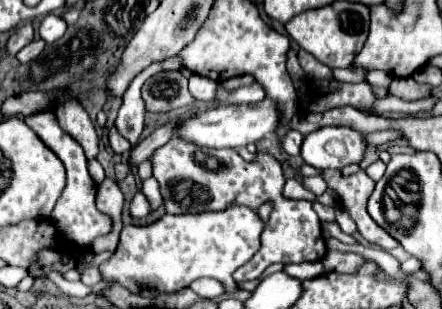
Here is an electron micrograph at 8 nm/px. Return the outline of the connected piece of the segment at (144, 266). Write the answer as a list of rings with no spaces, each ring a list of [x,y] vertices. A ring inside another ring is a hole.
[[[232,205],[224,211],[164,215],[160,221],[148,227],[128,225],[120,233],[120,243],[112,259],[100,265],[104,281],[96,285],[96,291],[100,293],[104,287],[116,281],[132,293],[140,293],[144,289],[172,293],[188,287],[198,277],[214,277],[226,285],[226,293],[232,293],[236,291],[232,273],[250,261],[260,249],[262,231],[264,221],[260,215],[244,205]]]

